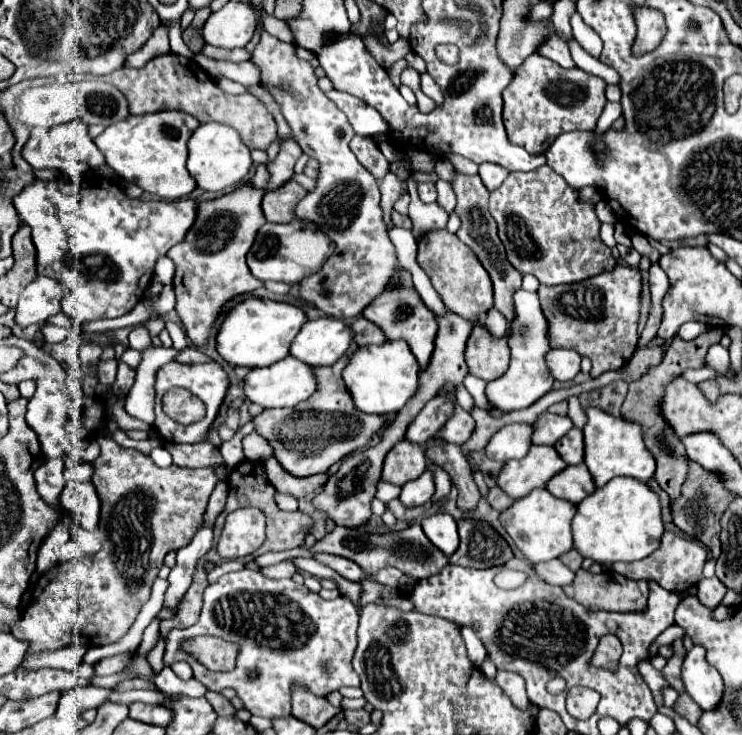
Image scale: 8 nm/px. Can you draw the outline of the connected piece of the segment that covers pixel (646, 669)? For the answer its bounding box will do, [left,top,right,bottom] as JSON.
[639,661,669,707]

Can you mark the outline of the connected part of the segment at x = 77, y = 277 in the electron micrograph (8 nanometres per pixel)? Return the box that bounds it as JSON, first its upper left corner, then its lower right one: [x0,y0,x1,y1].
[15,179,199,329]

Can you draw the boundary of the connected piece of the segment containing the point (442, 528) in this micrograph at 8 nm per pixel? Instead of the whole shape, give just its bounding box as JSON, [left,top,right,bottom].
[421,513,459,557]

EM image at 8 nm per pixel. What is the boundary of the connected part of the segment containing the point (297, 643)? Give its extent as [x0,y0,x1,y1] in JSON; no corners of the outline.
[163,567,359,719]

